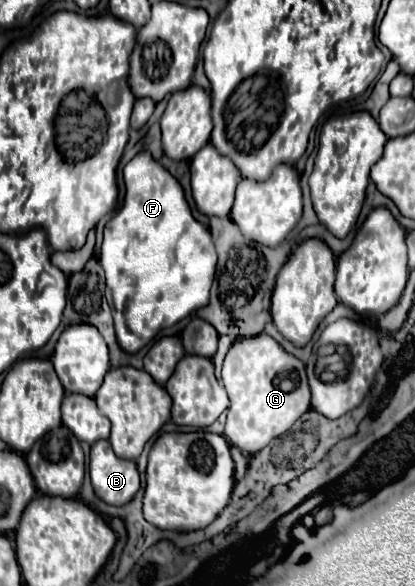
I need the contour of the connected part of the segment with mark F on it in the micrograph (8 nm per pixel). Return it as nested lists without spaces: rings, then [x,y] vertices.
[[[149,151],[137,153],[125,165],[123,177],[127,187],[125,201],[119,213],[105,225],[99,263],[105,271],[107,291],[111,293],[117,341],[125,353],[137,353],[151,343],[161,329],[179,323],[199,307],[207,305],[211,283],[215,279],[217,255],[211,233],[193,219],[183,187],[159,161],[151,157]]]

